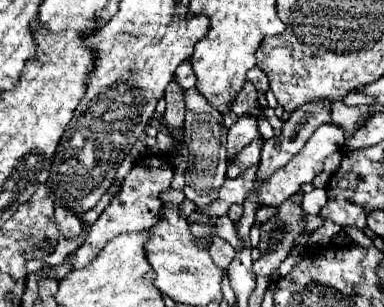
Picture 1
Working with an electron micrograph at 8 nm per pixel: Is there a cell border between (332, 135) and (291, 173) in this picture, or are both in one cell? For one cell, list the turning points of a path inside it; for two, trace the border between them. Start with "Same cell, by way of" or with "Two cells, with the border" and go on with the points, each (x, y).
Same cell, by way of (308, 152)

